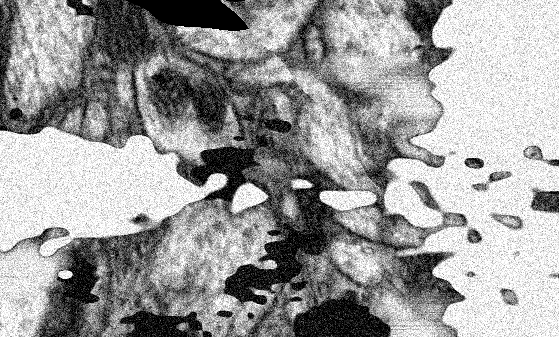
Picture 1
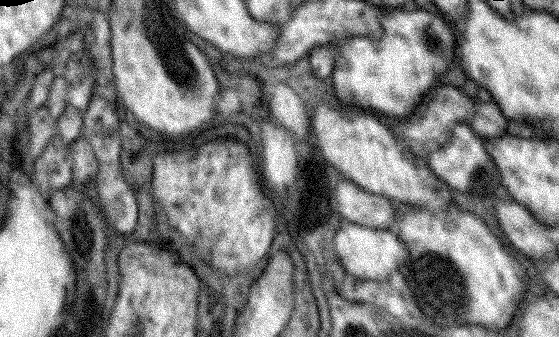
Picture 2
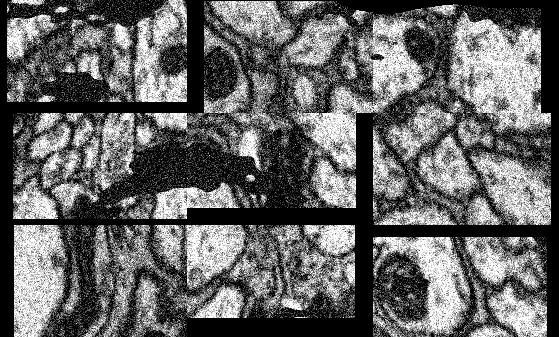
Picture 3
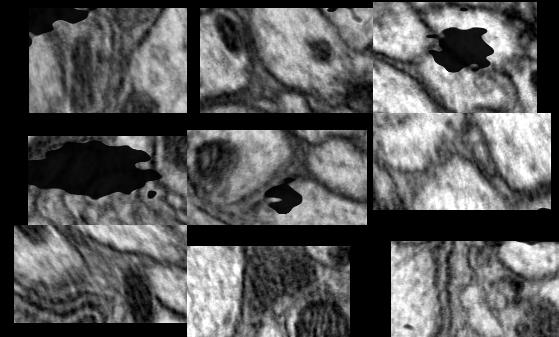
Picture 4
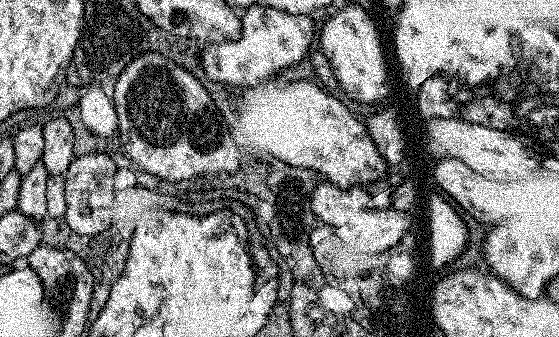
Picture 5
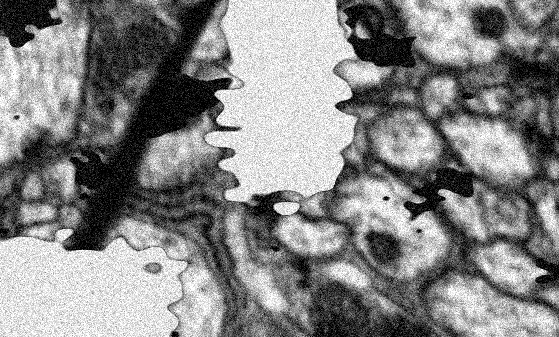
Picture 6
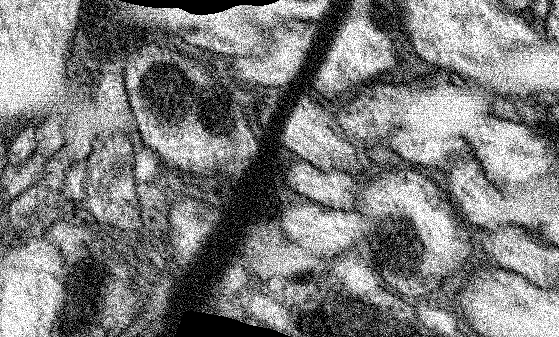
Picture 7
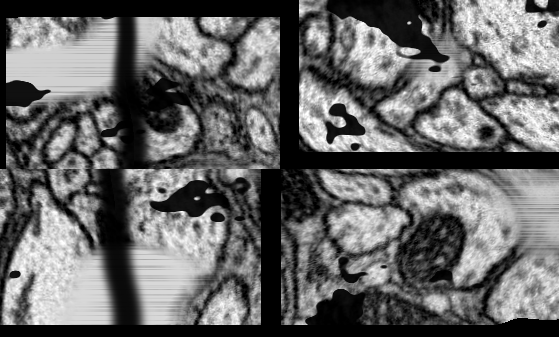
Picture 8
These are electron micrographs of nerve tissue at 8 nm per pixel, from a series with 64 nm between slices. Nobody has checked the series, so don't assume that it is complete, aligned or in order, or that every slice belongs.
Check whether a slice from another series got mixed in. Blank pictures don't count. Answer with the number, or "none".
none

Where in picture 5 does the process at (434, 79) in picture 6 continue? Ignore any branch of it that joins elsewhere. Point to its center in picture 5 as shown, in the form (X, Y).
(433, 105)

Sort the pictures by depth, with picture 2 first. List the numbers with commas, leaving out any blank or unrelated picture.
2, 8, 3, 1, 7, 5, 4, 6

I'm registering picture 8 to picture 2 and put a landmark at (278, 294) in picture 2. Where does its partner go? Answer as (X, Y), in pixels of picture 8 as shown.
(238, 288)

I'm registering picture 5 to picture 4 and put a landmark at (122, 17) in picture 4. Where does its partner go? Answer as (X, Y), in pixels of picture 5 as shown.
(93, 265)

